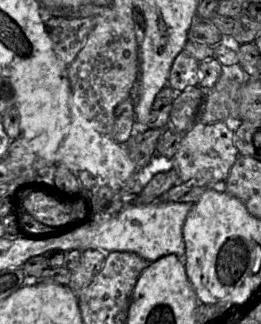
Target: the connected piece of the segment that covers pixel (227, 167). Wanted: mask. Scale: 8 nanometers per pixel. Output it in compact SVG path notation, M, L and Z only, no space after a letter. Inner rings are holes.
M197 121L189 131L183 134L178 151L173 157L173 169L181 182L197 180L207 186L224 186L238 157L239 151L235 145L233 124L226 121L211 124Z

